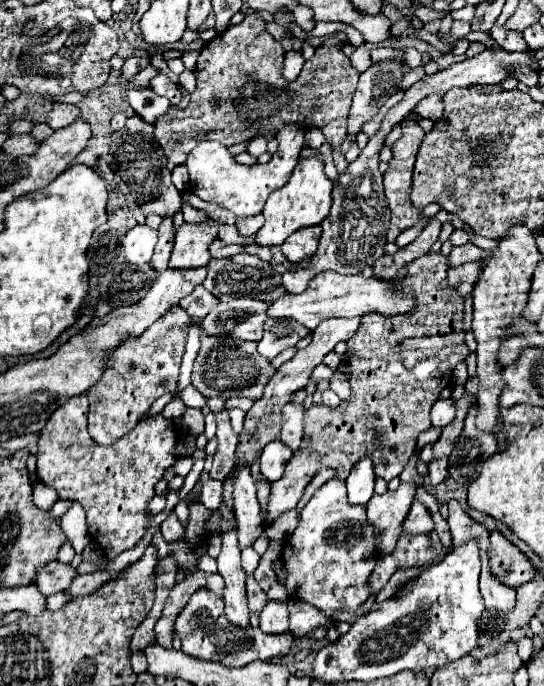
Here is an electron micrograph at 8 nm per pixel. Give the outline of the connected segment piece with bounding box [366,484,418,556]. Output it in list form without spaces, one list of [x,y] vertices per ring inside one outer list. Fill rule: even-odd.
[[[400,484],[396,492],[388,490],[382,496],[374,494],[368,502],[368,520],[376,530],[376,548],[382,556],[392,554],[402,534],[402,524],[416,498],[416,490],[418,484]]]

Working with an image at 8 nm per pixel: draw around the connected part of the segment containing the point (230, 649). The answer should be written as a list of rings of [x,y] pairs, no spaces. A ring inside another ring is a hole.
[[[198,590],[190,602],[186,604],[186,608],[182,610],[182,614],[176,620],[174,626],[176,634],[182,640],[182,652],[194,658],[202,658],[202,660],[212,660],[212,662],[220,662],[224,666],[246,666],[254,660],[270,660],[274,656],[278,656],[280,652],[288,652],[292,646],[294,636],[288,632],[278,634],[276,642],[272,642],[272,648],[260,650],[260,644],[256,642],[248,642],[242,634],[240,628],[232,626],[224,614],[224,600],[222,596],[212,594],[210,590]]]

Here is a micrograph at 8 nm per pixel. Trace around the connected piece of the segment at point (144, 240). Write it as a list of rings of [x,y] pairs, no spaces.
[[[136,224],[132,230],[128,230],[128,234],[122,240],[126,260],[130,264],[136,264],[136,266],[150,262],[156,242],[158,242],[158,232],[156,230],[152,230],[146,224]]]

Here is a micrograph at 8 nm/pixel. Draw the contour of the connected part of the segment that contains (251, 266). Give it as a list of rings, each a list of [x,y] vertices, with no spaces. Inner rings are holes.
[[[240,252],[230,258],[222,258],[222,260],[212,258],[206,268],[208,268],[208,276],[202,282],[202,286],[210,290],[220,302],[228,302],[232,298],[246,298],[246,296],[260,298],[264,302],[276,302],[286,294],[286,288],[282,286],[282,274],[272,272],[270,262],[260,260],[258,256],[250,256],[246,252]]]

